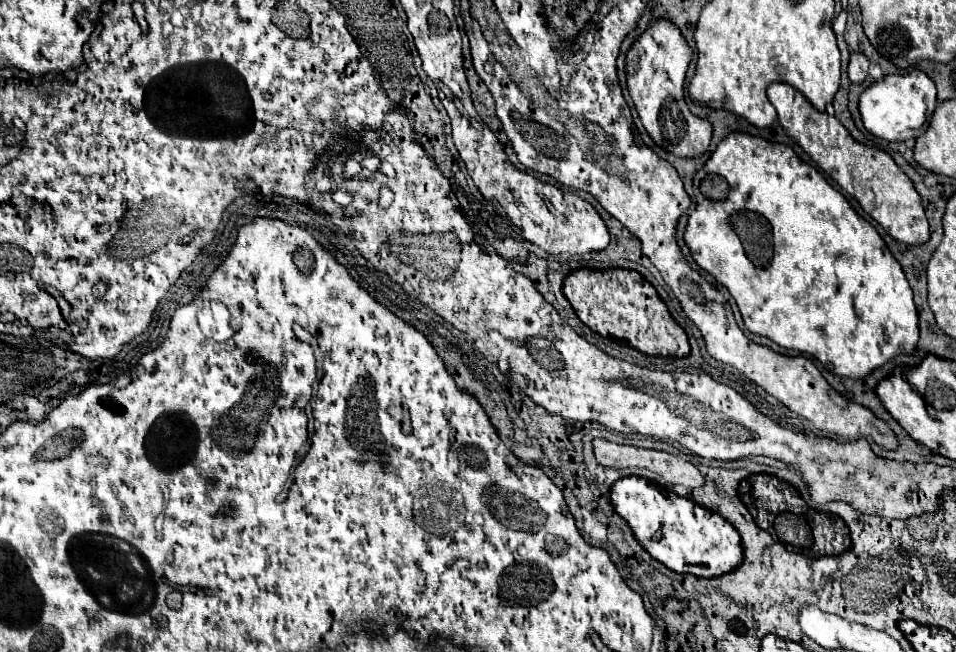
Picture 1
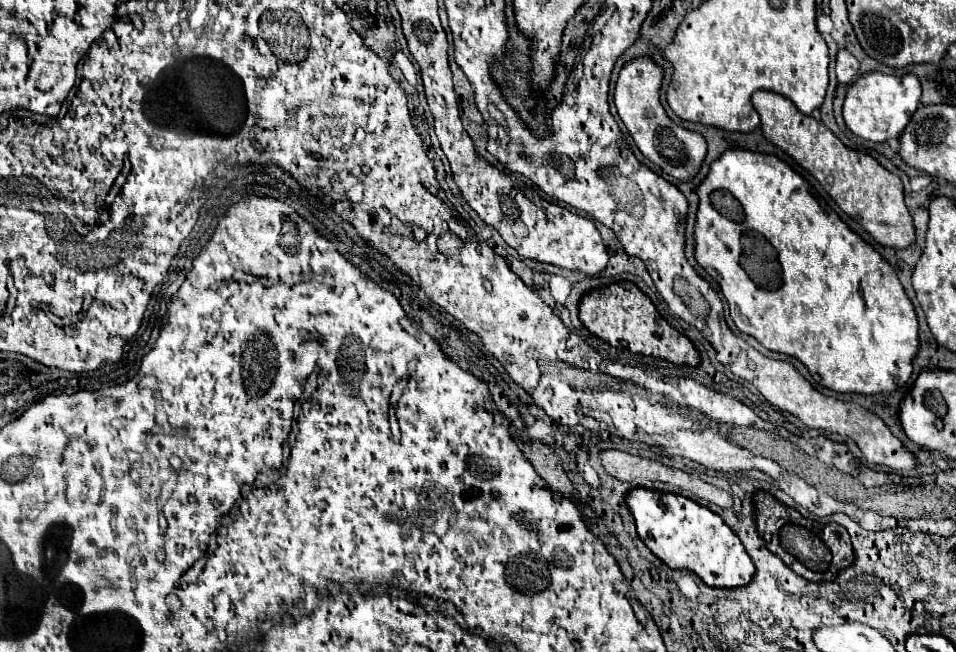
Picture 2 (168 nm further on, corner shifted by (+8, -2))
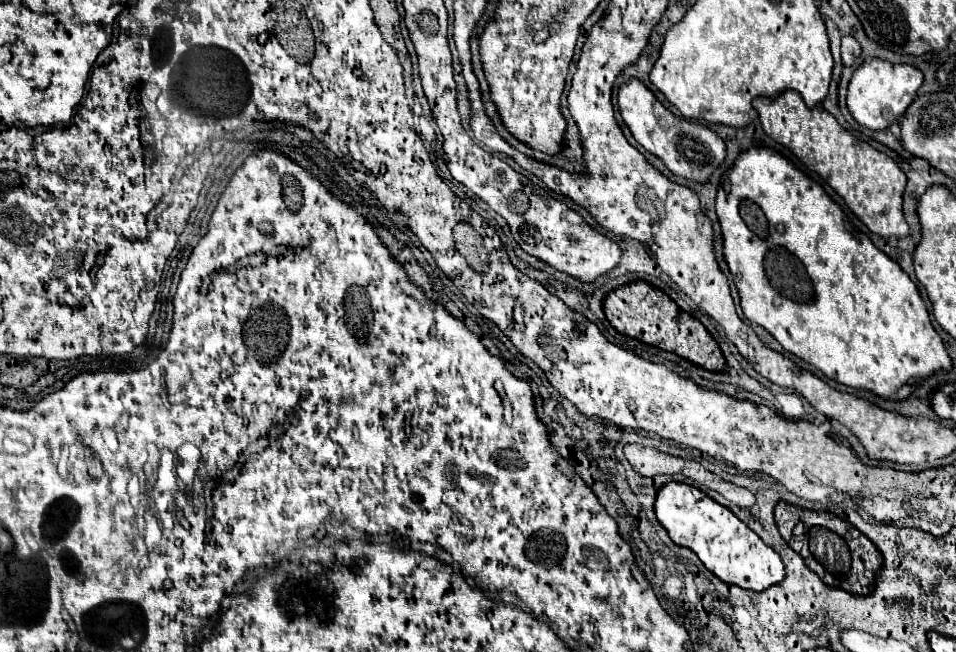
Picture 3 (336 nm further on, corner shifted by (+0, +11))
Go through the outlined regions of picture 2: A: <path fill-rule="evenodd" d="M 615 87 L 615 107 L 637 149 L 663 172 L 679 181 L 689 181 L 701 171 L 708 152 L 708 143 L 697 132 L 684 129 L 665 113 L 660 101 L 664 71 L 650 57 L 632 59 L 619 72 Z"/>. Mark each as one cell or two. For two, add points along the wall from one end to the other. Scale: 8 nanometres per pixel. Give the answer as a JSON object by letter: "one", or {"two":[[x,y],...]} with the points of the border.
{"A":"one"}

